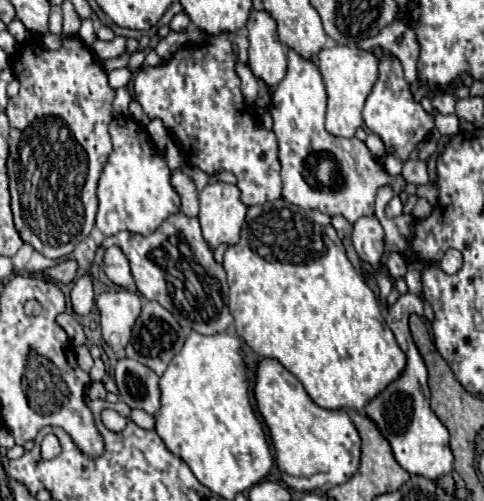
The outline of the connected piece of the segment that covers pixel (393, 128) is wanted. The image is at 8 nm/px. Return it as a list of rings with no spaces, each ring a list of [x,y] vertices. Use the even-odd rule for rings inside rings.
[[[384,54],[378,62],[378,80],[366,98],[362,116],[364,124],[384,140],[388,152],[396,154],[402,162],[408,160],[408,154],[416,148],[416,144],[424,140],[434,128],[434,118],[428,116],[420,104],[414,102],[410,86],[404,80],[402,64],[392,54]]]

